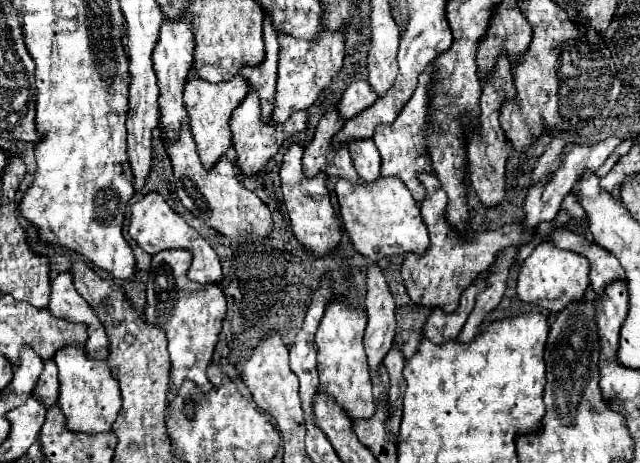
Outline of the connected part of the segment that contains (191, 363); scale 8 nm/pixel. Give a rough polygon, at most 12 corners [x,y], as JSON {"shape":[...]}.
{"shape":[[191,253],[151,261],[145,321],[169,339],[171,393],[211,391],[225,295],[187,279]]}

